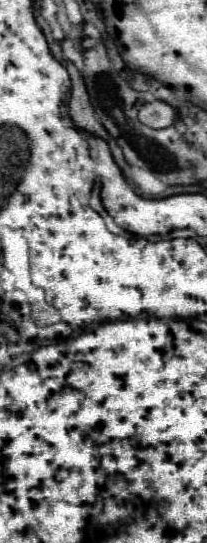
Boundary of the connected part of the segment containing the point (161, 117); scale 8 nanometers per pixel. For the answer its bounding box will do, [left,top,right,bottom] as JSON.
[138,101,176,129]

